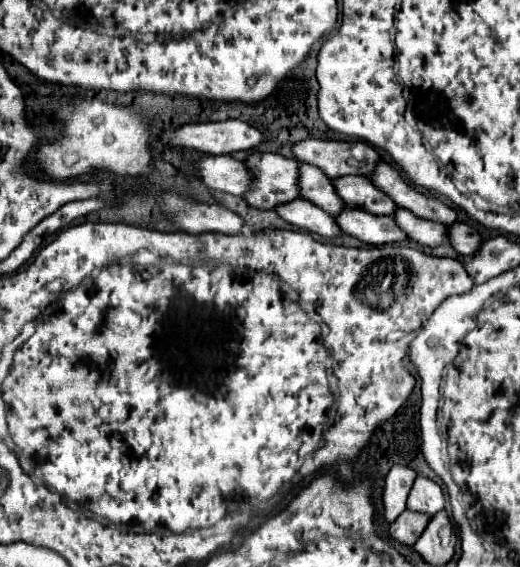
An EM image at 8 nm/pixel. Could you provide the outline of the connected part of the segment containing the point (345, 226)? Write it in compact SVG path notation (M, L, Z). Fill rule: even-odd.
M344 207L334 217L334 221L342 233L356 237L368 245L386 245L386 243L406 241L406 233L394 223L392 217L378 217L362 209Z

